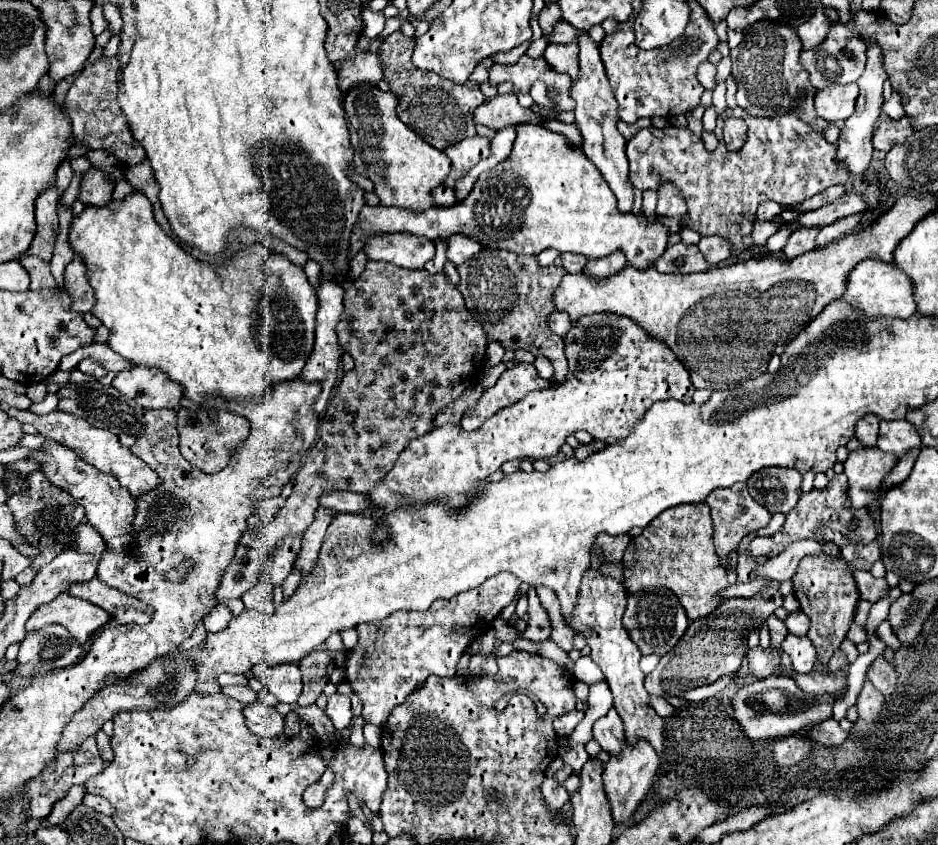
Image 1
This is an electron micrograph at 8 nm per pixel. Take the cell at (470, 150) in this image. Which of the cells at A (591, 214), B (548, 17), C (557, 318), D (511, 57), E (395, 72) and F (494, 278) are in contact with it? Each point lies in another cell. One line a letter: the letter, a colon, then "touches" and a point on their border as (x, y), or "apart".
A: touches (474, 164)
B: apart
C: apart
D: apart
E: touches (458, 142)
F: apart

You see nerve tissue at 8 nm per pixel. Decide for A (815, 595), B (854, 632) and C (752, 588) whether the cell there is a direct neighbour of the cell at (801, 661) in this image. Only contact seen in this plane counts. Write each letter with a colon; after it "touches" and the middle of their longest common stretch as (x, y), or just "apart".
A: touches (814, 646)
B: apart
C: apart

